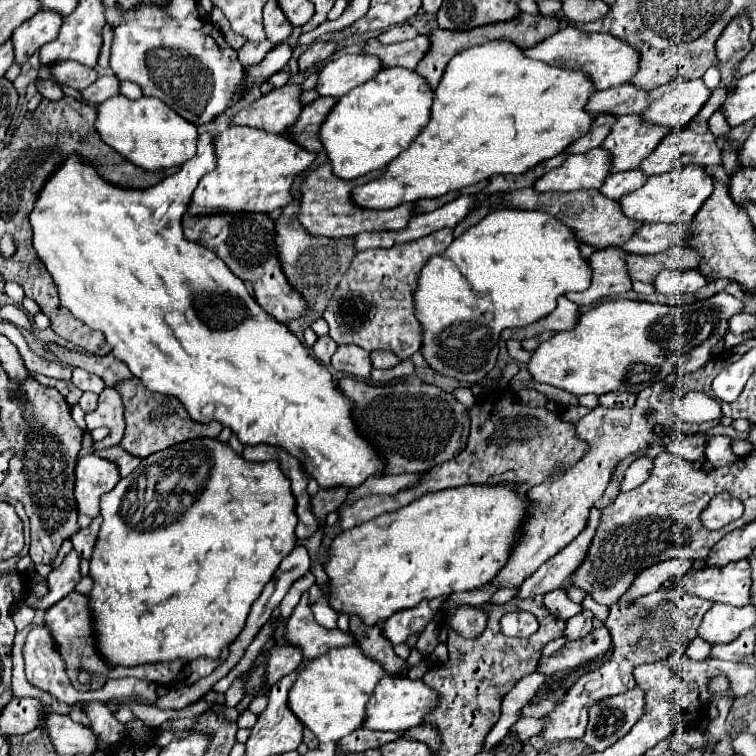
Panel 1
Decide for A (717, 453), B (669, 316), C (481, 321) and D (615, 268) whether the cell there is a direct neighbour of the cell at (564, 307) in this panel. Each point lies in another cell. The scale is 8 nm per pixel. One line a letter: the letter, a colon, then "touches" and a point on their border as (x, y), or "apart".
A: apart
B: touches (569, 329)
C: touches (534, 322)
D: touches (572, 301)

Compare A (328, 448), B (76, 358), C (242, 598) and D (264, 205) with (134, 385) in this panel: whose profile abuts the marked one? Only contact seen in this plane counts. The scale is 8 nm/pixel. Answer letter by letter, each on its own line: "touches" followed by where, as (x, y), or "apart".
A: touches (169, 398)
B: touches (124, 381)
C: touches (171, 446)
D: apart

